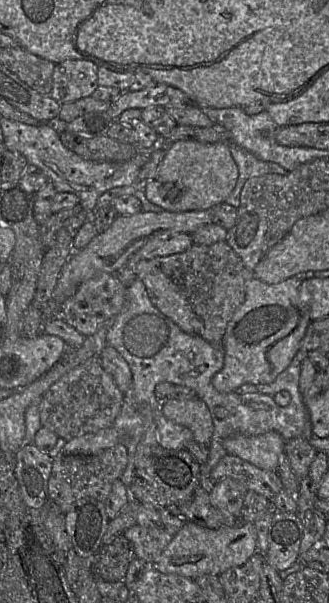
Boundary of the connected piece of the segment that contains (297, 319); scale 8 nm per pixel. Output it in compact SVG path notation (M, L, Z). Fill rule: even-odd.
M294 276L278 284L267 284L252 278L245 284L245 301L227 324L223 338L224 365L212 378L214 388L220 393L233 392L243 384L264 385L272 383L292 362L312 322L310 306L304 300L302 283L304 279Z

